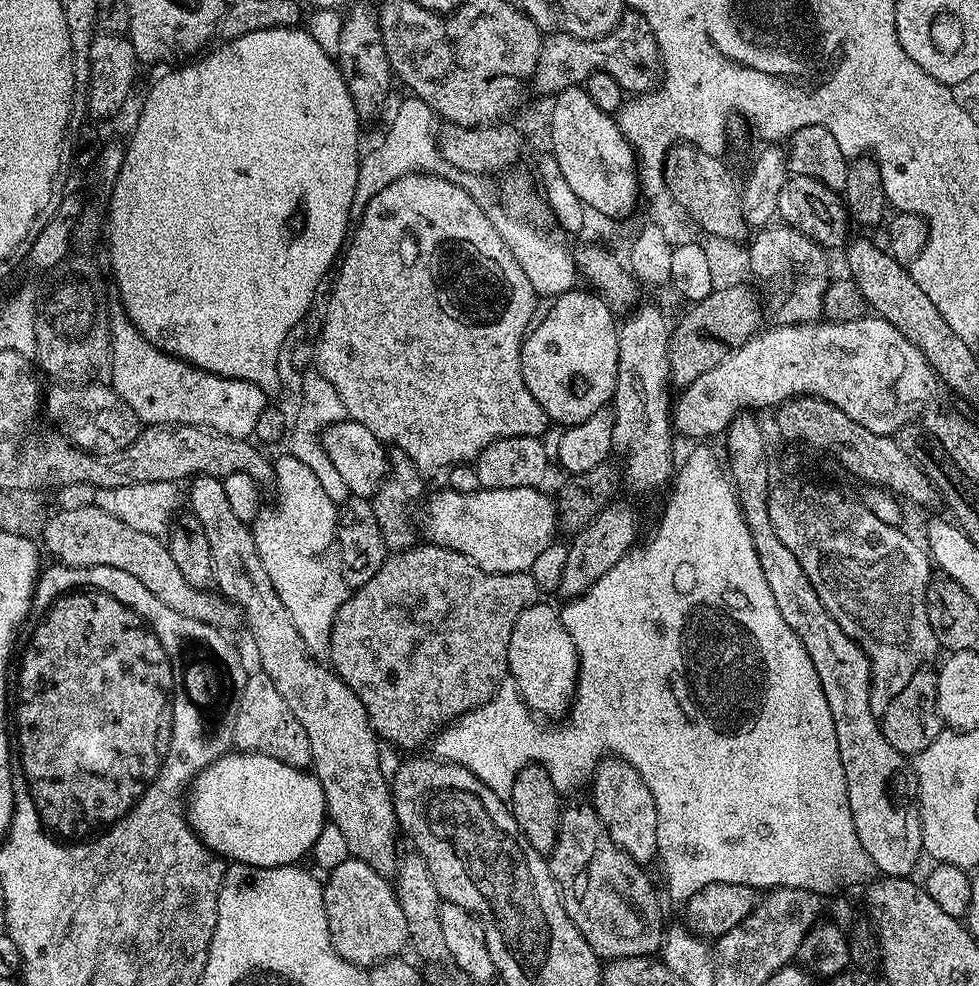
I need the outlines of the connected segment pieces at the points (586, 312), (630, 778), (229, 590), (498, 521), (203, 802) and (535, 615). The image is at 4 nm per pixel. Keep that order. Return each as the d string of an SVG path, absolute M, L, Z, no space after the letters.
M573 290L555 297L544 317L539 317L538 323L524 338L524 347L520 350L520 365L522 378L534 394L534 398L542 406L549 421L560 423L560 426L571 426L590 418L599 408L605 407L612 399L616 390L616 375L618 374L618 320L613 309L609 308L603 296L595 291L580 292Z
M619 758L601 760L592 773L590 803L598 818L602 818L610 838L632 860L655 861L658 856L658 810L654 806L654 794L650 794L646 782L642 782L640 775Z
M193 476L188 486L186 504L188 502L192 507L189 508L191 515L198 518L202 530L206 530L206 542L210 542L212 578L219 595L228 601L254 598L260 604L270 598L278 598L274 582L270 582L270 574L266 574L266 566L262 566L261 548L254 542L251 527L240 520L230 507L223 479L219 476Z
M539 487L481 488L476 493L443 491L423 501L423 535L425 532L427 539L440 548L462 554L484 572L528 572L538 554L557 539L556 501Z
M239 750L229 751L227 754L215 760L208 768L203 768L190 785L190 807L186 815L190 821L190 827L196 831L196 836L204 846L215 852L217 856L228 862L237 864L249 864L252 868L276 868L279 864L296 864L303 856L311 853L314 842L318 842L318 834L322 834L326 823L326 802L322 794L322 786L316 781L311 771L294 766L286 766L278 762L278 758L263 756L257 752L242 752Z
M537 602L520 611L514 634L510 634L508 670L517 692L532 692L535 713L558 714L567 711L576 691L576 684L568 682L568 670L580 670L580 655L562 622L560 612L550 605Z

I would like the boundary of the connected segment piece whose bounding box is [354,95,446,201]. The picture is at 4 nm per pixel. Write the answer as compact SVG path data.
M409 95L408 100L400 104L400 109L392 116L392 121L388 124L388 133L384 136L384 141L377 148L372 148L363 153L362 167L358 170L358 182L354 186L354 194L357 198L365 201L374 198L390 182L398 182L398 178L411 176L413 174L436 174L441 171L440 167L445 167L446 161L440 154L438 143L438 117L426 102L422 102L418 97Z

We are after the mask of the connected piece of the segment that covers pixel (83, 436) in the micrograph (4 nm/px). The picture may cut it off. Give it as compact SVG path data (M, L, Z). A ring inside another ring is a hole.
M84 386L81 389L49 387L43 397L43 411L60 427L59 435L79 449L114 451L130 446L140 437L142 425L134 410L108 386Z

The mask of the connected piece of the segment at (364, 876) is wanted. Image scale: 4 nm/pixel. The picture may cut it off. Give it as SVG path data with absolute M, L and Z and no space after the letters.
M364 858L343 860L323 881L324 905L332 946L346 962L371 970L401 955L408 944L408 927L395 887Z

